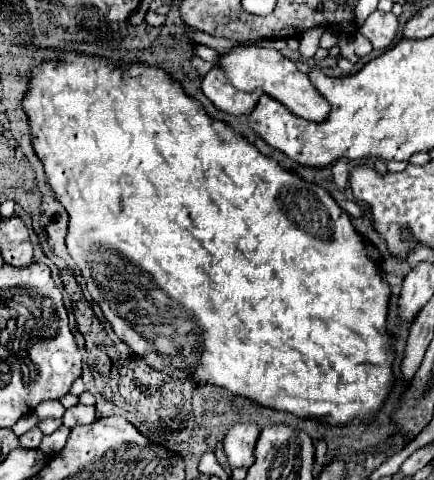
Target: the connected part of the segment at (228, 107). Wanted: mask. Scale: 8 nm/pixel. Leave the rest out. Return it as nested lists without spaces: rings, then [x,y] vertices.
[[[211,69],[203,81],[201,81],[203,95],[219,109],[229,115],[249,115],[249,111],[257,105],[259,97],[263,95],[261,89],[255,89],[255,93],[243,93],[235,87],[227,85],[227,79],[223,77],[221,69]]]

